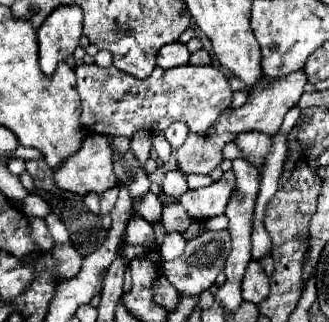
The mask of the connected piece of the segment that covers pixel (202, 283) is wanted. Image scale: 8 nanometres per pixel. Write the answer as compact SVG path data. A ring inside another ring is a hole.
M226 230L204 232L202 236L198 236L186 244L186 250L180 258L176 258L174 262L164 262L162 270L166 268L166 278L180 294L196 296L196 294L208 290L216 282L216 276L222 272L222 266L224 266L228 254L230 254L230 234L226 234Z

